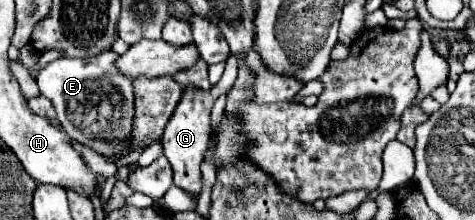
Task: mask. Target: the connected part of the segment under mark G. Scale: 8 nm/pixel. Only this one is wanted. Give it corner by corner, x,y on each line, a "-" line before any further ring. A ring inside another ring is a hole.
231,55
227,59
227,67
225,67
221,81
211,91
201,93
201,89
185,89
183,97
181,97
181,105
177,105
169,125
165,127
163,133
163,149
165,149
165,157
173,167
173,185
177,185
179,189
187,191
193,197
199,197
201,193
201,163
205,159
205,151
211,139
211,123
209,123
209,115
211,115
211,107
213,107
216,98
224,93
229,93
237,79
237,57

